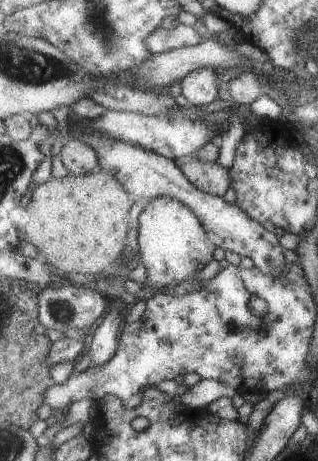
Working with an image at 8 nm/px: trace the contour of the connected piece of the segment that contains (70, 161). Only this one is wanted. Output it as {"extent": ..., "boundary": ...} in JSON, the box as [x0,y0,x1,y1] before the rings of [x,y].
{"extent":[59,138,99,175],"boundary":[[[69,138],[59,156],[70,172],[69,174],[74,175],[89,175],[96,168],[96,164],[99,163],[96,149],[84,141],[74,138]]]}

